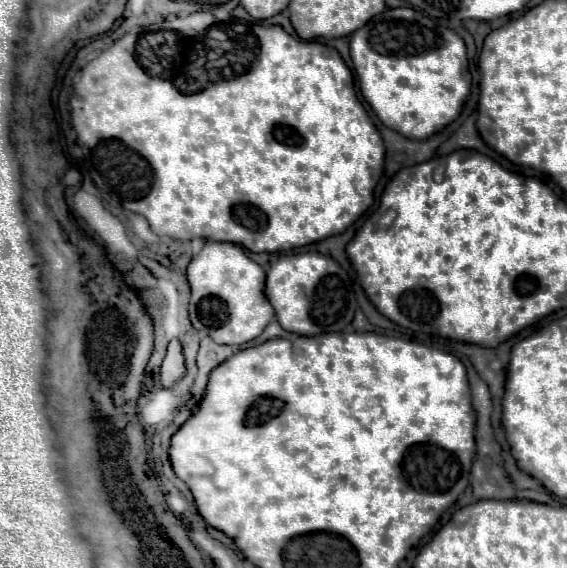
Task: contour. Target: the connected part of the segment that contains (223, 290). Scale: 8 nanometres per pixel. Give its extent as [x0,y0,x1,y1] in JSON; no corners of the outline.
[187,242,273,346]

